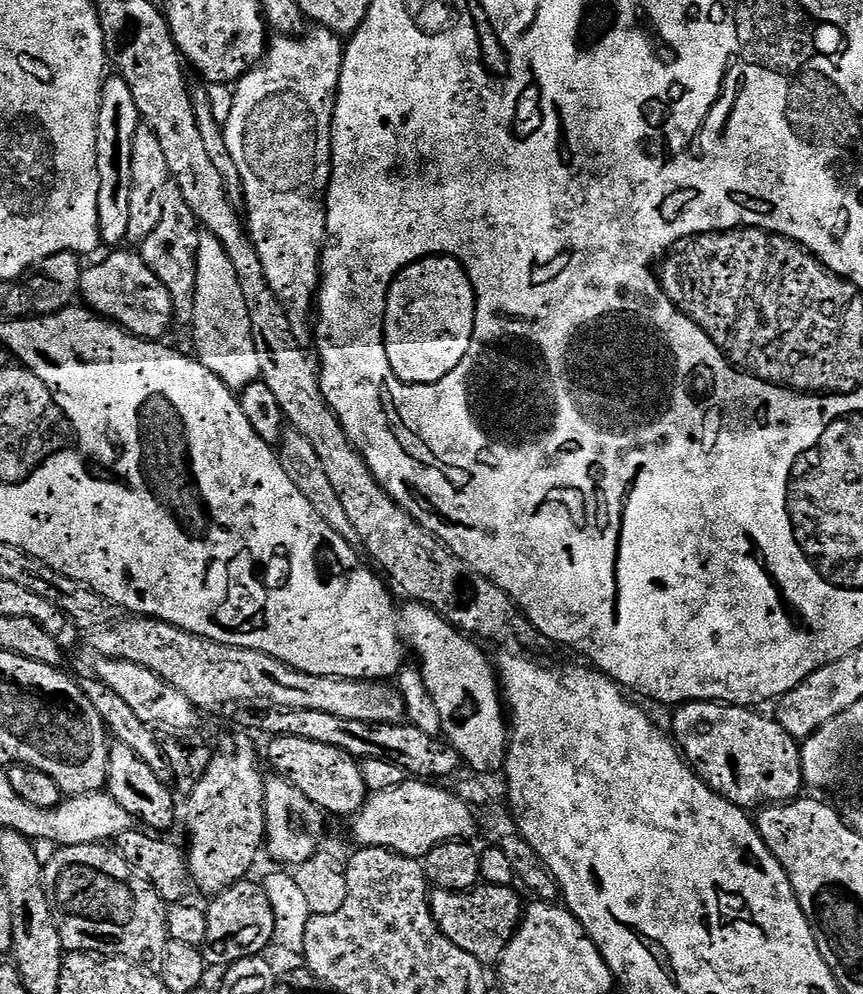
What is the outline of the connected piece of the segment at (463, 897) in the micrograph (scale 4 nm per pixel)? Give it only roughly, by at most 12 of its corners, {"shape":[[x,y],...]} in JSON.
{"shape":[[493,884],[430,896],[438,930],[496,966],[526,907]]}

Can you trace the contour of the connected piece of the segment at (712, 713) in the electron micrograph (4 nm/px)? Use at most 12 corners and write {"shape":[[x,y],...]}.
{"shape":[[679,705],[671,735],[724,799],[801,795],[801,745],[748,706]]}

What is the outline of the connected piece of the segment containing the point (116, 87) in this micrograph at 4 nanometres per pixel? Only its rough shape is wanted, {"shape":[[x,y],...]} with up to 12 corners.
{"shape":[[119,74],[100,95],[98,220],[105,245],[130,226],[134,94]]}

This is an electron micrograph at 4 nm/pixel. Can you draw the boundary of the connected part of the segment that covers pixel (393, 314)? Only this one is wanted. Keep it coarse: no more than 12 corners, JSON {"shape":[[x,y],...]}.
{"shape":[[459,260],[392,282],[384,345],[403,384],[466,358],[476,292]]}

